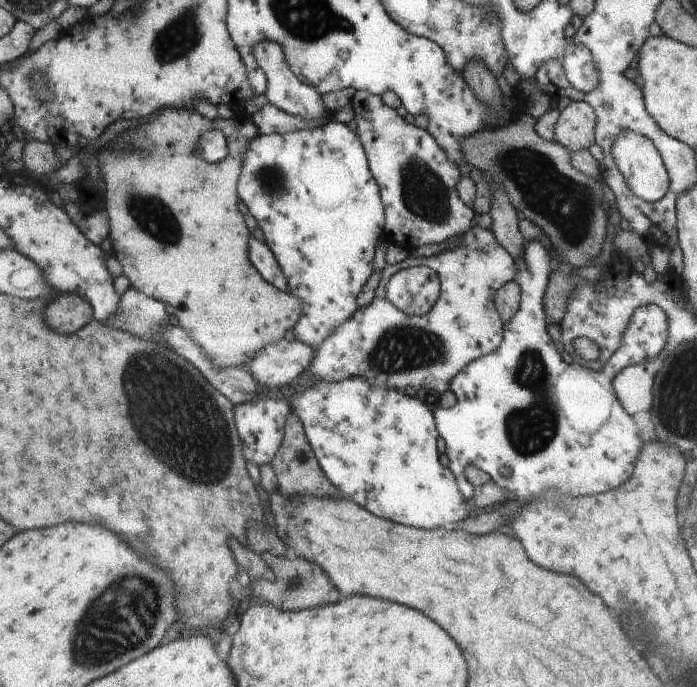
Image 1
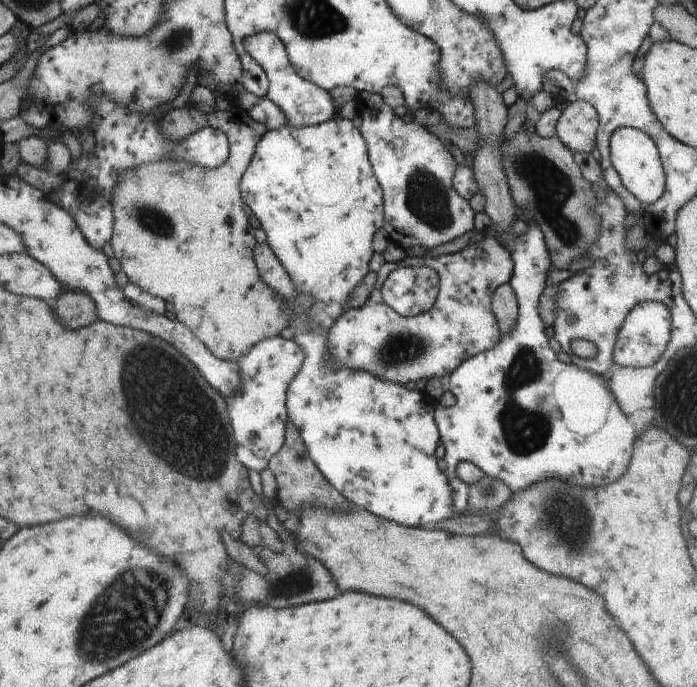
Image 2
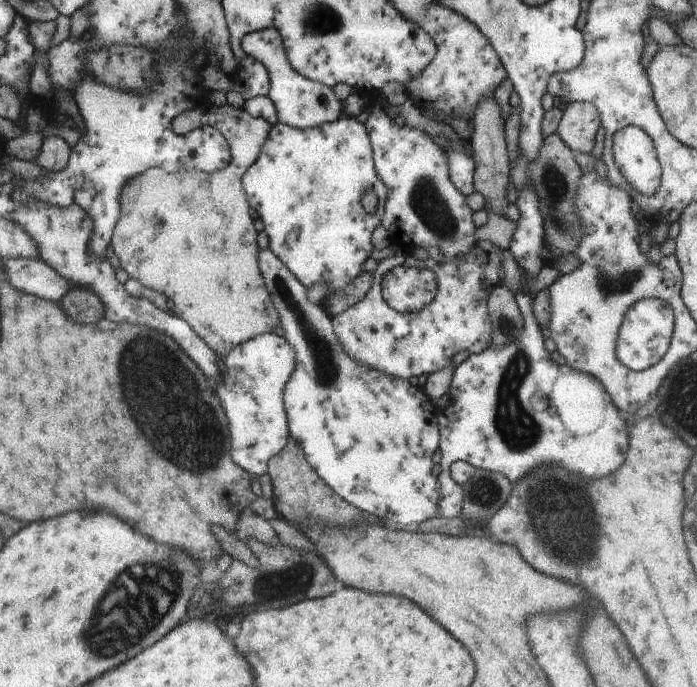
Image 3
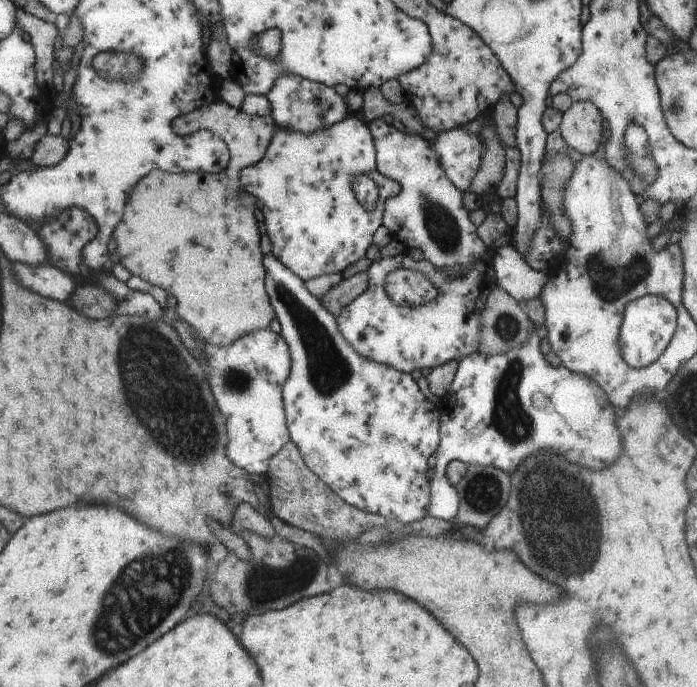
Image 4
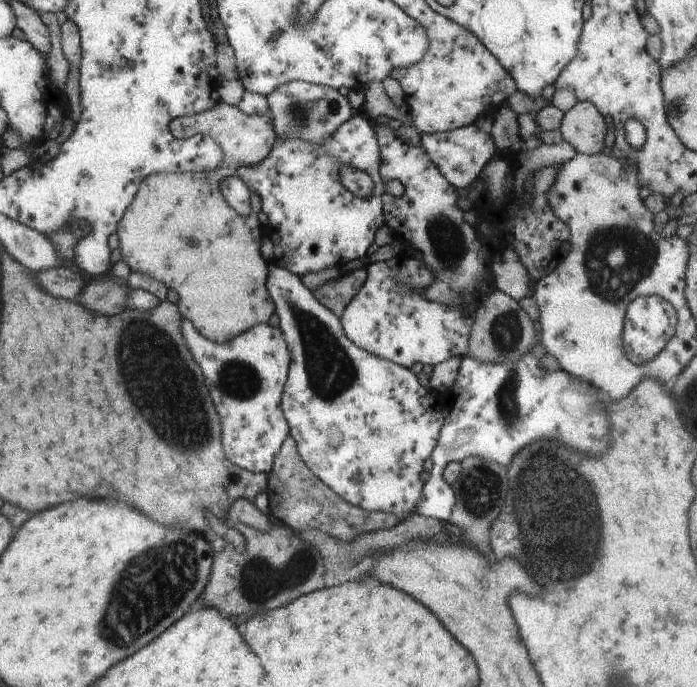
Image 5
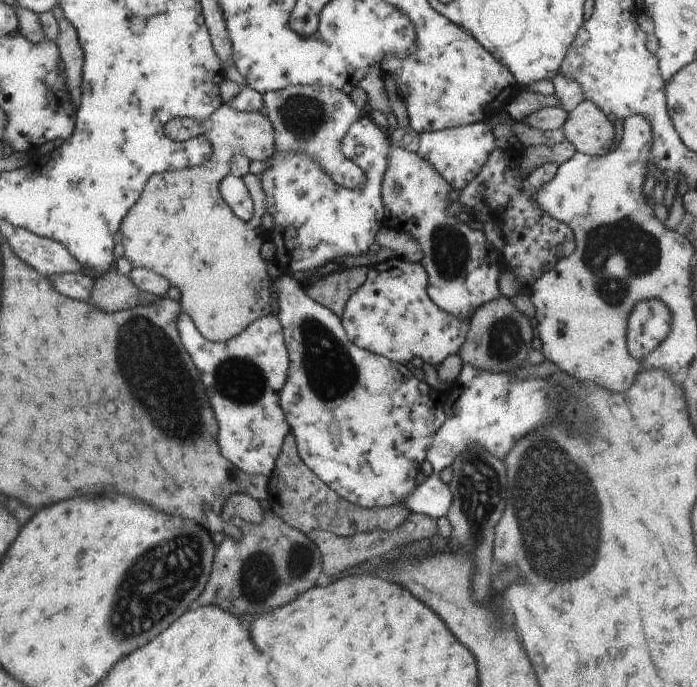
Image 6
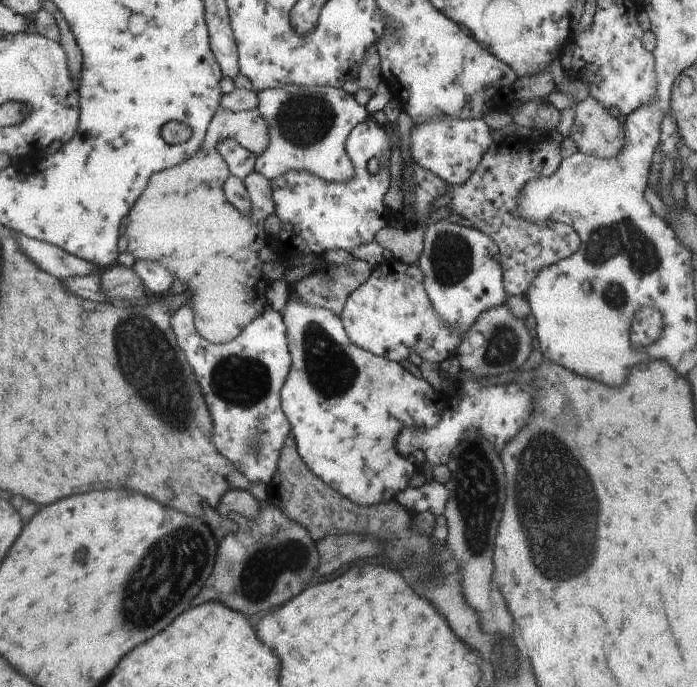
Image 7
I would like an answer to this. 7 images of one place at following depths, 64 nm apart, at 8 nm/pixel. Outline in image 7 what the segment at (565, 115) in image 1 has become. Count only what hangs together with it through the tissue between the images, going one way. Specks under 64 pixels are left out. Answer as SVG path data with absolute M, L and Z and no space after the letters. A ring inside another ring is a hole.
M591 97L574 108L576 116L570 138L579 153L598 158L618 156L624 148L622 118L614 118L604 104Z

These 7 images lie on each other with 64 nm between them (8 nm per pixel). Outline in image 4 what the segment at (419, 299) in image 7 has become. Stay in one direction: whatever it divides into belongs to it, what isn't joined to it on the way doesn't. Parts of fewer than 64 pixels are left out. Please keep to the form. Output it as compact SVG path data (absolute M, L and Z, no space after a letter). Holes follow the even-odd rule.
M493 249L484 252L477 265L459 277L449 277L429 260L413 260L407 252L373 261L367 271L368 288L336 317L340 334L360 356L406 374L412 370L431 371L452 359L459 361L478 352L483 327L481 312L487 296L497 284L494 255ZM396 268L409 268L426 274L439 290L438 296L418 307L396 305L384 292L386 276Z

